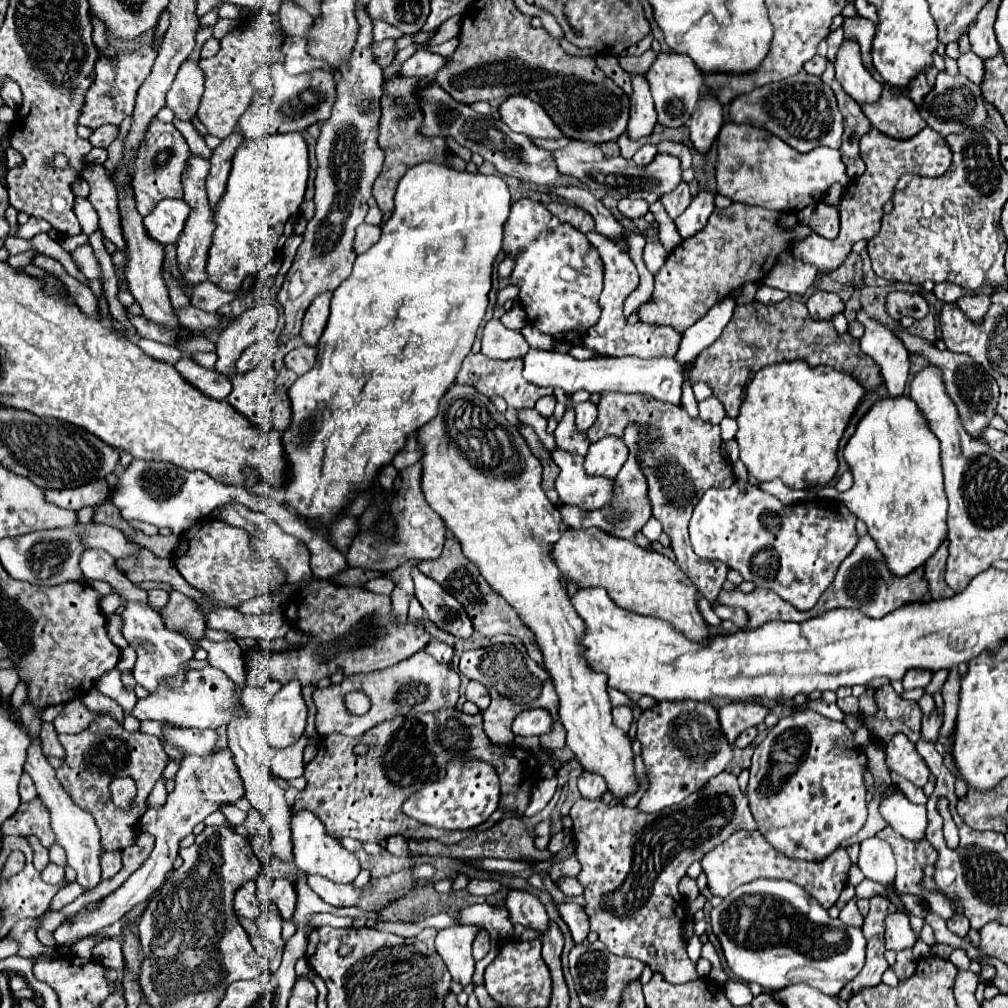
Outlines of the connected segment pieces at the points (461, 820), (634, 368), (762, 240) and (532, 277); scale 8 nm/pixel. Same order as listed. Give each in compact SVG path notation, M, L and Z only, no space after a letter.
M450 761L446 765L446 775L438 781L426 783L420 791L410 795L402 809L408 817L418 819L420 823L442 827L442 829L472 829L480 823L486 823L490 815L498 809L500 803L500 781L494 767L486 761Z
M530 349L524 357L524 377L526 381L540 385L540 387L560 387L568 395L574 391L588 391L588 393L602 393L602 391L622 391L622 393L648 393L664 403L680 405L682 397L682 375L684 365L674 357L654 357L654 359L638 359L638 357L600 357L578 361L566 353L558 351L540 351Z
M732 203L726 213L712 213L704 231L682 241L684 251L678 251L676 247L658 269L654 289L656 301L640 307L640 321L670 325L682 333L734 289L770 273L778 255L786 247L812 233L806 225L796 225L796 229L784 231L778 225L780 215L782 213L778 211L750 207L744 203Z
M520 199L512 205L504 225L504 251L506 257L516 257L510 283L520 287L520 305L528 315L528 323L536 329L558 341L572 343L598 321L604 265L594 245L578 229L560 223L544 205L532 199Z

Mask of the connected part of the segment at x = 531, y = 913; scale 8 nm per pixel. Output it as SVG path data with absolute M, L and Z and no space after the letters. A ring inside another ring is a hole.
M508 891L506 909L508 909L510 921L514 925L522 925L526 929L532 929L540 937L546 933L546 929L550 925L550 919L546 915L544 905L532 893L526 893L526 891Z

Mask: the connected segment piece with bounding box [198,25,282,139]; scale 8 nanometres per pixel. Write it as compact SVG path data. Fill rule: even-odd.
M240 25L238 29L234 29L226 37L222 37L220 45L224 45L224 51L220 51L212 59L202 59L202 63L200 63L204 73L206 73L206 81L204 81L204 93L200 99L198 117L204 121L208 133L216 133L216 137L220 137L220 139L228 137L234 131L238 117L250 105L250 99L254 95L254 89L250 85L250 75L262 63L272 63L274 55L282 55L282 45L272 47L270 51L262 51L258 55L250 53L246 31L248 31L248 25Z

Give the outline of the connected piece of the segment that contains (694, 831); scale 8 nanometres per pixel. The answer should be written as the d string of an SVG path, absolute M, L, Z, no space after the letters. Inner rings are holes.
M722 771L720 775L712 777L704 789L694 791L694 793L692 793L690 797L686 797L680 805L668 807L666 811L660 811L660 813L642 813L640 809L630 809L630 807L624 807L624 805L620 805L620 803L618 803L618 805L606 805L606 803L602 803L600 799L596 799L596 801L578 799L578 801L572 805L572 809L570 809L570 817L572 817L572 821L574 821L574 829L572 829L572 831L574 831L574 841L576 841L576 847L578 847L576 857L578 857L578 861L582 863L582 871L580 871L580 875L578 875L578 881L586 887L584 899L586 899L586 913L588 913L590 923L592 923L590 929L600 935L602 943L608 947L610 953L614 953L614 955L618 955L618 957L634 957L634 959L640 959L640 961L644 961L646 965L650 965L650 969L652 969L654 973L660 973L660 975L662 975L666 981L670 981L670 983L688 983L688 981L698 979L696 965L688 959L686 949L684 949L684 941L682 941L682 937L680 937L680 933L682 933L682 923L684 923L684 917L686 917L686 915L684 915L682 895L678 893L678 883L680 883L680 879L686 875L686 869L688 869L694 861L700 861L708 851L712 851L714 847L718 847L720 843L724 843L734 831L738 831L738 829L756 831L756 829L758 829L758 825L756 825L756 821L754 821L754 817L752 817L752 813L750 813L748 797L740 791L736 775L732 775L732 773L728 773L728 771Z

